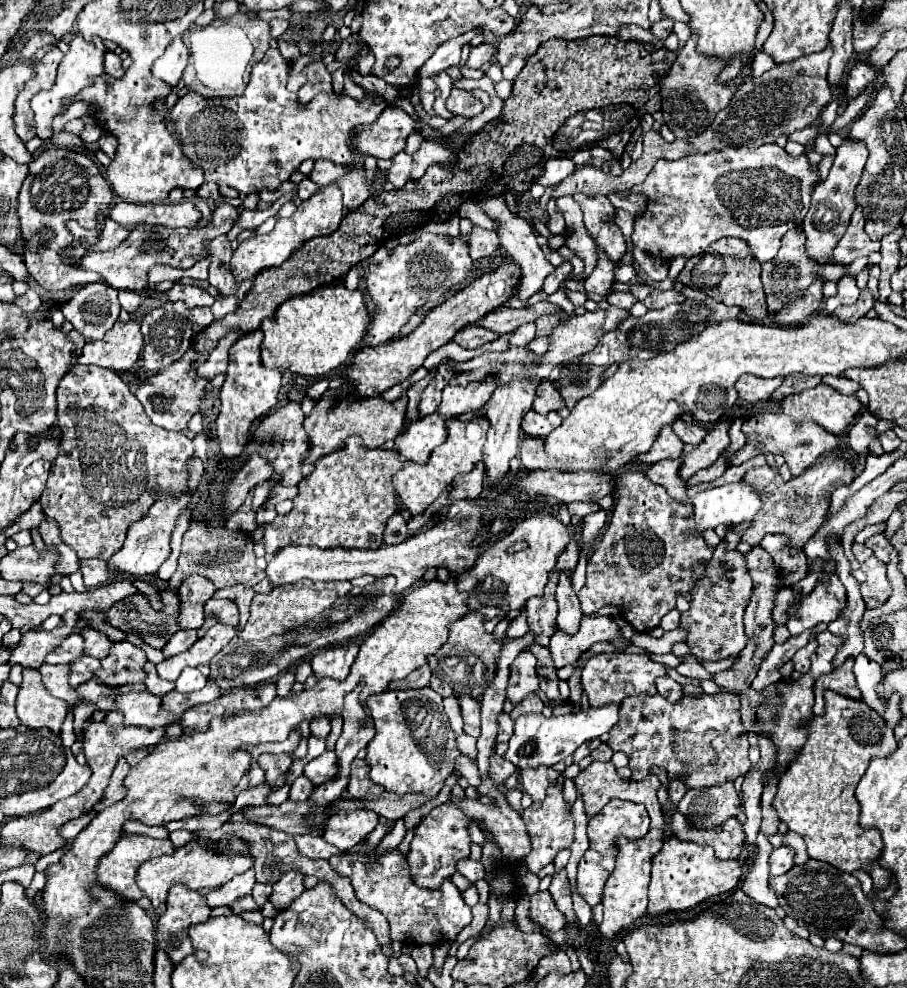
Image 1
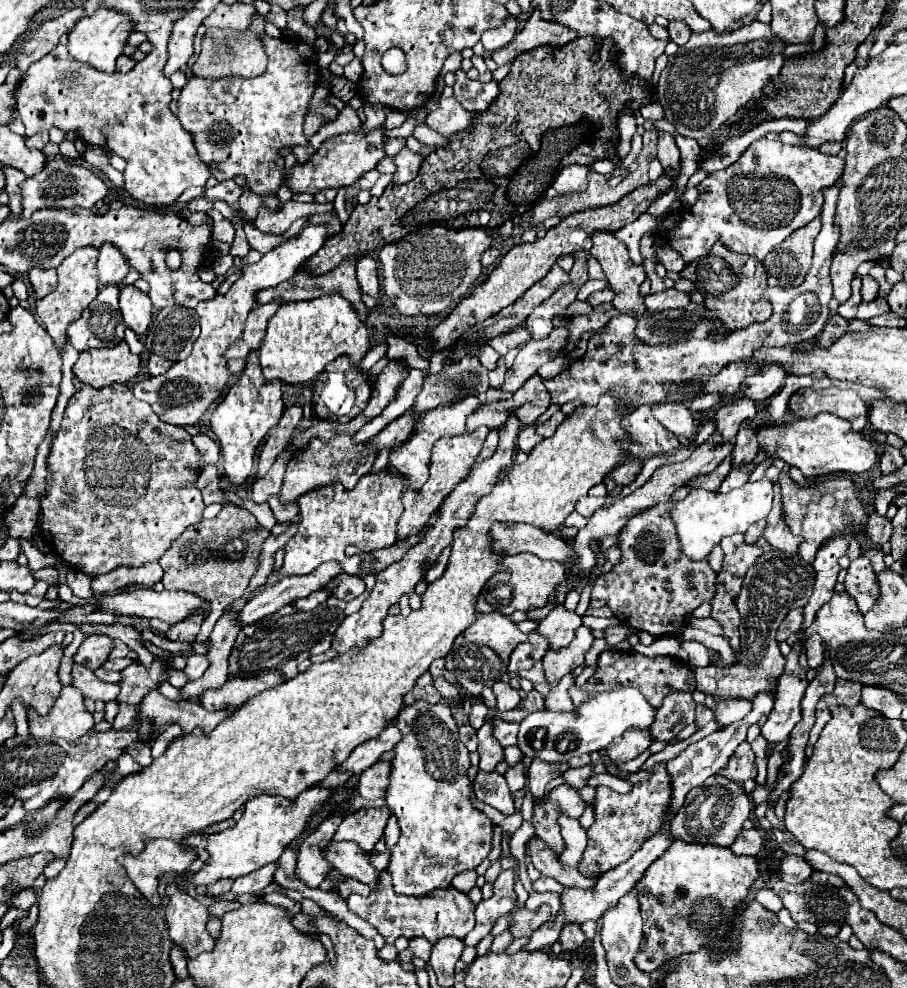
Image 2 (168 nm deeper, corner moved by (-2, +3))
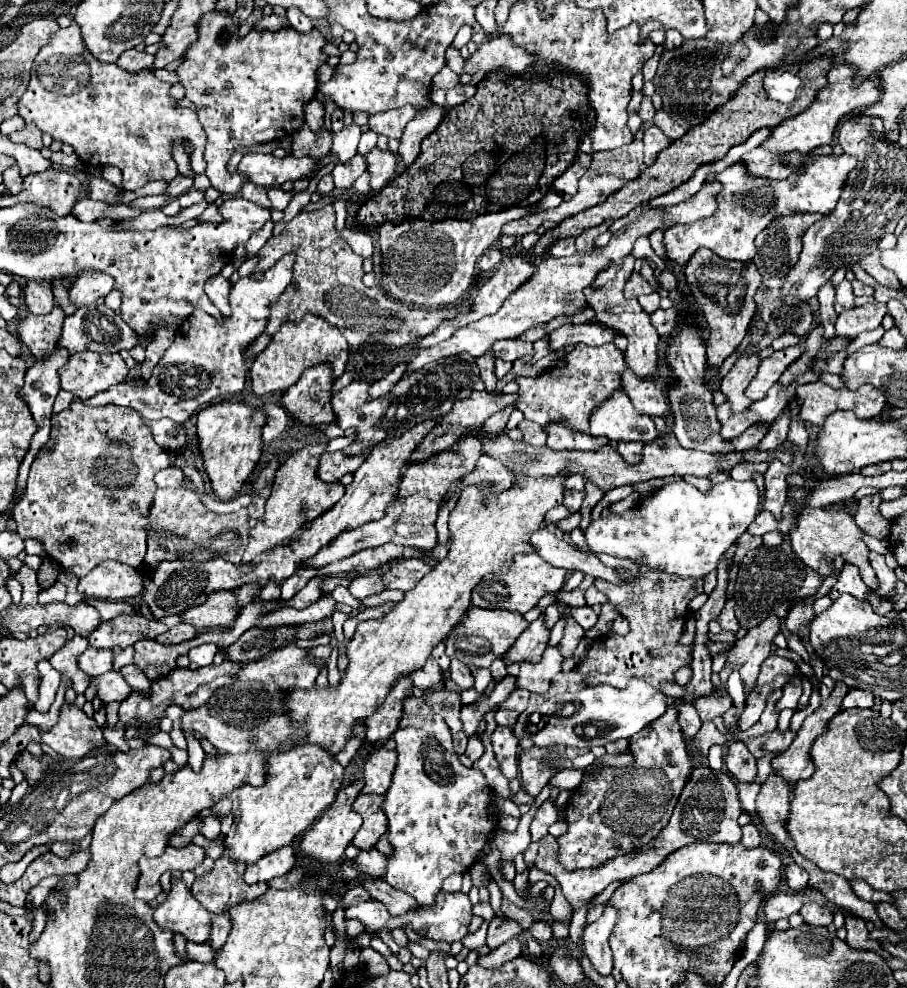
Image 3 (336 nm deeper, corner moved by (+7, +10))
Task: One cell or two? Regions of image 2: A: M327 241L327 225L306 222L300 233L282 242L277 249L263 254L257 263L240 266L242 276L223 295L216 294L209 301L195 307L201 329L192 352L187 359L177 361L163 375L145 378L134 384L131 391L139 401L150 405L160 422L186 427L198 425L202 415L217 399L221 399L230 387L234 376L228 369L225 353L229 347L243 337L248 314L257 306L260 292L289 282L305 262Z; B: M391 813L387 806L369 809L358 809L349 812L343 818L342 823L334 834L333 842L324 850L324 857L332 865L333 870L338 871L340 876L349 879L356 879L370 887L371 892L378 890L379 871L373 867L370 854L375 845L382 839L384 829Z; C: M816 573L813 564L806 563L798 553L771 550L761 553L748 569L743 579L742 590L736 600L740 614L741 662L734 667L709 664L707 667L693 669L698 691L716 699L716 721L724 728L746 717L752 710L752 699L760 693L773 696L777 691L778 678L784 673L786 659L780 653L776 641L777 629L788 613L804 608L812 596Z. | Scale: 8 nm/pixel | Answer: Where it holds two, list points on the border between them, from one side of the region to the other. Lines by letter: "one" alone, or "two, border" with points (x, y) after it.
A: one
B: two, border (333, 842), (352, 840), (369, 855)
C: two, border (716, 700), (718, 698), (745, 698), (751, 700)

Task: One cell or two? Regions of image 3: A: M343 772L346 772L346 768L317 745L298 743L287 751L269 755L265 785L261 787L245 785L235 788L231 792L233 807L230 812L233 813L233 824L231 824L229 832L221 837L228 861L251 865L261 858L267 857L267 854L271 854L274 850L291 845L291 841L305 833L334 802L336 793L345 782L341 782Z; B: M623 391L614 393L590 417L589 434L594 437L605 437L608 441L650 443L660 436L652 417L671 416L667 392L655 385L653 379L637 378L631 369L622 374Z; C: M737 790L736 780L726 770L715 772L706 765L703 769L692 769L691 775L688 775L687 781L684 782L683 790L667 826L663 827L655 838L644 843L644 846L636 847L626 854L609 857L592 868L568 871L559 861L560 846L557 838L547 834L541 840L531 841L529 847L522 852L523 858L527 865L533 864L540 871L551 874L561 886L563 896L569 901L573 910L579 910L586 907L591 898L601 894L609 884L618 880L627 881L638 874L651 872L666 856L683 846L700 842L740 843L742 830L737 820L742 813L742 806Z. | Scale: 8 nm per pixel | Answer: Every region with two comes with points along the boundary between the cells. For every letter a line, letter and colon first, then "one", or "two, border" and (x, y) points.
A: one
B: two, border (624, 390), (632, 405), (638, 411), (651, 417)
C: one

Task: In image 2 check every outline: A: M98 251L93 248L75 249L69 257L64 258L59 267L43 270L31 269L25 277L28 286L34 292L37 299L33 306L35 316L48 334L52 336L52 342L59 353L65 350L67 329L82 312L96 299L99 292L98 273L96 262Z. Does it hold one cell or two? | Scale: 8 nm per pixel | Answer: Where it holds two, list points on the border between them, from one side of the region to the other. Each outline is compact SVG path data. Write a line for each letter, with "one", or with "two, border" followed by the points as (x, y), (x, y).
A: two, border (57, 268), (55, 286), (48, 294), (37, 299)

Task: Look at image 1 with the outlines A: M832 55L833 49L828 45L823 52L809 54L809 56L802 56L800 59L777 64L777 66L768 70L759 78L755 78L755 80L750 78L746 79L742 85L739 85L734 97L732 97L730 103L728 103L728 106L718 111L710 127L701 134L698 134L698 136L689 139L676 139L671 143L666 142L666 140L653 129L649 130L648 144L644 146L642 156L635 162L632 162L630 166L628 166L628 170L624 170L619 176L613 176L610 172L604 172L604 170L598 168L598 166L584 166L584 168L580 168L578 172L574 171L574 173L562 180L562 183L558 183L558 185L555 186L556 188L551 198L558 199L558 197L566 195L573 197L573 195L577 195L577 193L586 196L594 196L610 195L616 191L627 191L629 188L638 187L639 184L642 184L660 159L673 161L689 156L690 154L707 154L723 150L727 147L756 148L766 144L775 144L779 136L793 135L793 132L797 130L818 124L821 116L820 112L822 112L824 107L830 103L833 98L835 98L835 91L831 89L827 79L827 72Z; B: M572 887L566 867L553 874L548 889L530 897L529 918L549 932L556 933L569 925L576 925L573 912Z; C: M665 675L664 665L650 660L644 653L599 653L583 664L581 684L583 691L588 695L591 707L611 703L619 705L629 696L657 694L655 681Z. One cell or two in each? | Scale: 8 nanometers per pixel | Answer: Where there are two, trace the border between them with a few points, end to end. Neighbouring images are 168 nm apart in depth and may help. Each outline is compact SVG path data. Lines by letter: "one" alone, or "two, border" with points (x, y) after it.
A: one
B: two, border (547, 889), (553, 897), (555, 906), (562, 913), (568, 925)
C: one

